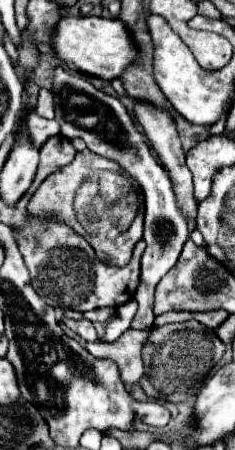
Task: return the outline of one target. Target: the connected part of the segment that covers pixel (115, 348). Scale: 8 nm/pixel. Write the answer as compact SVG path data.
M152 329L124 331L114 343L106 343L106 341L86 343L86 349L98 359L114 361L120 369L120 377L124 383L138 383L144 375L142 347L150 335L152 335Z

